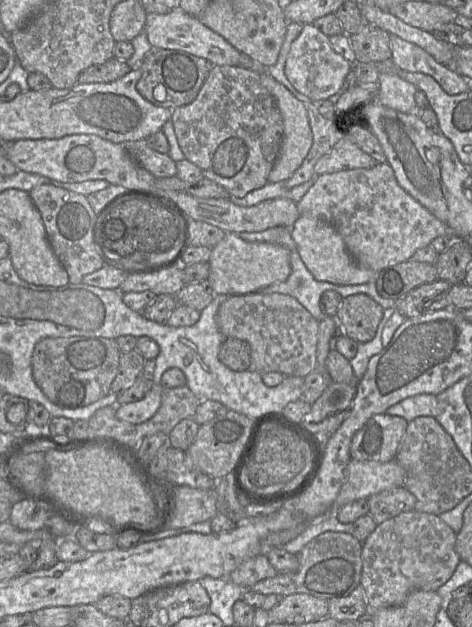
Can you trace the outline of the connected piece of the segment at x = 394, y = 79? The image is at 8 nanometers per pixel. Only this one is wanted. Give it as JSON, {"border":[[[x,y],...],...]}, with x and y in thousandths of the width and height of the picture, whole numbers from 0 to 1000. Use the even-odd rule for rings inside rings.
{"border":[[[807,115],[799,132],[799,161],[852,180],[879,179],[883,140],[835,116]]]}

